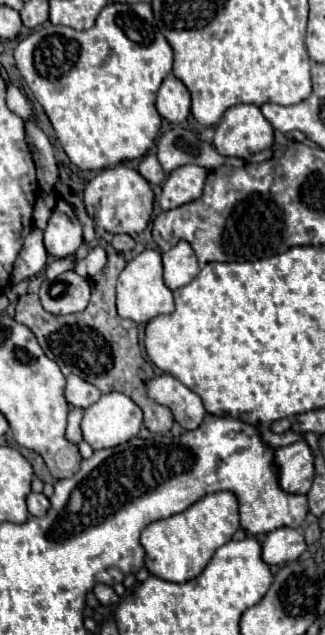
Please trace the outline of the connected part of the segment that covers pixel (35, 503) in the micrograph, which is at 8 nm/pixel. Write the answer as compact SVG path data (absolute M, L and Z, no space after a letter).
M31 492L31 494L27 496L27 510L29 510L31 516L41 518L41 516L47 514L47 508L49 508L49 500L47 500L43 494Z

